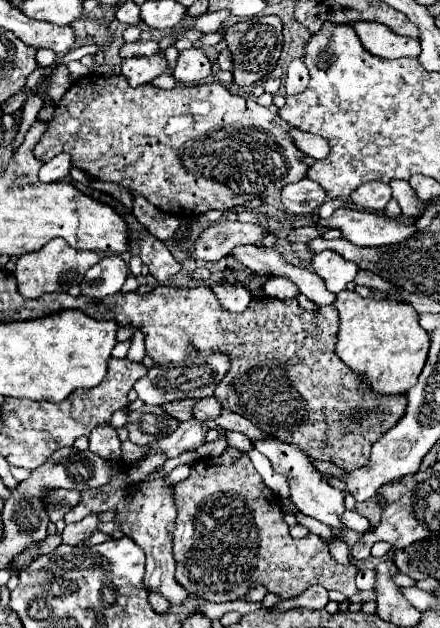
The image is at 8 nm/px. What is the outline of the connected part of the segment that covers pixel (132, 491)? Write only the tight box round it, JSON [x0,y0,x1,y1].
[65,464,189,604]

